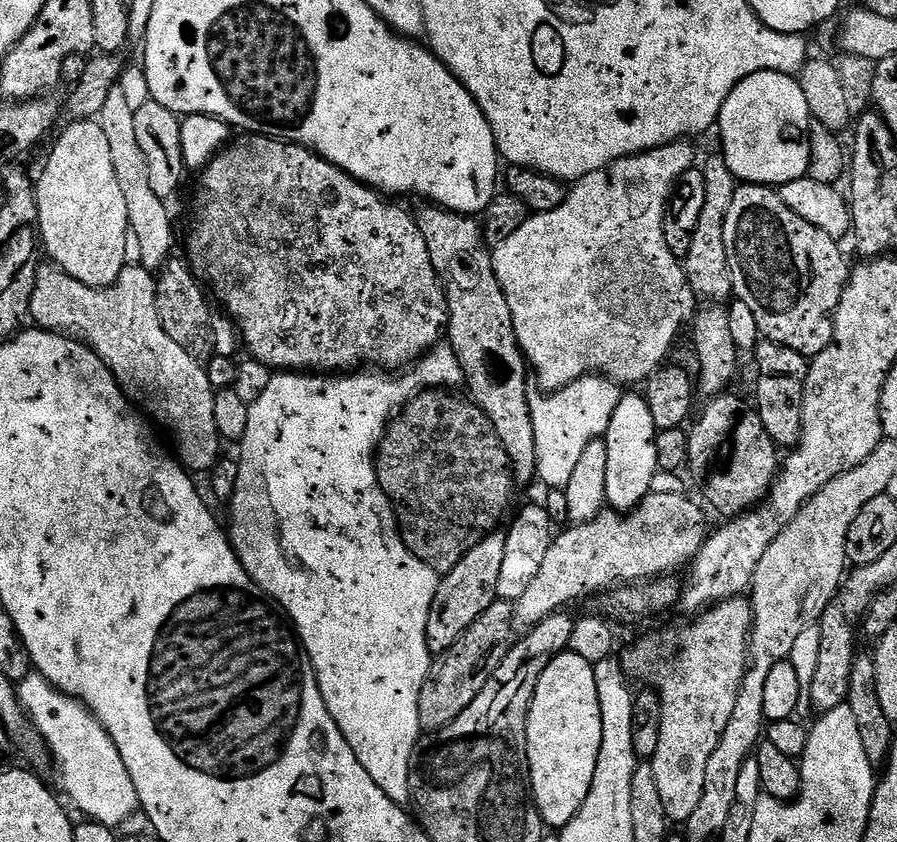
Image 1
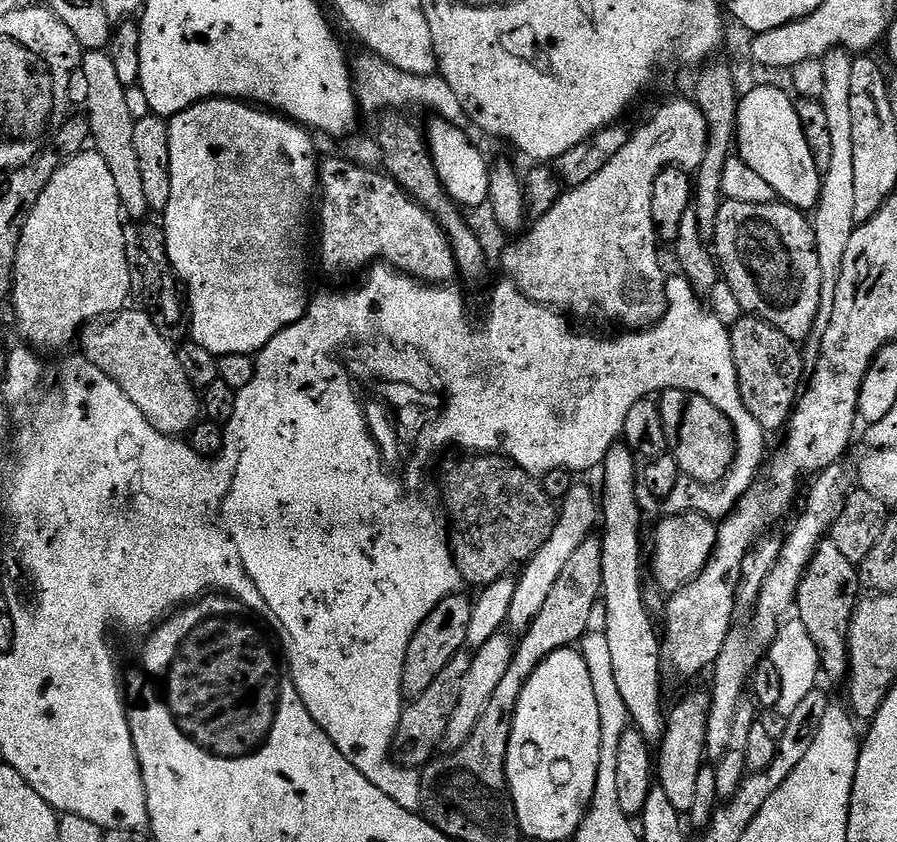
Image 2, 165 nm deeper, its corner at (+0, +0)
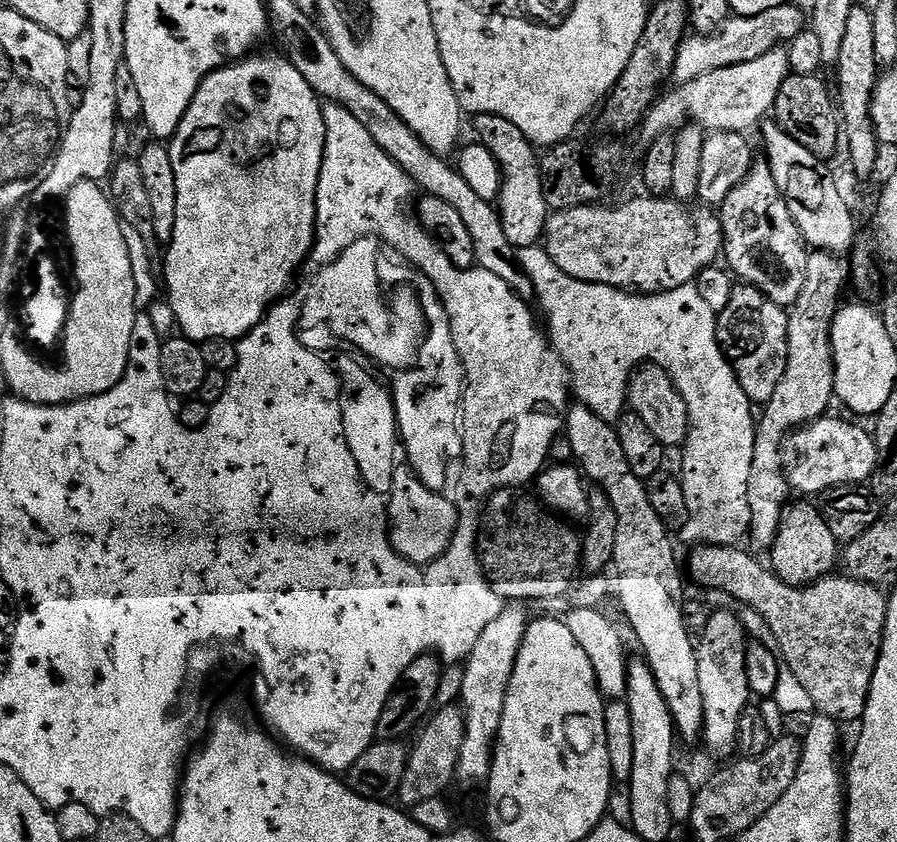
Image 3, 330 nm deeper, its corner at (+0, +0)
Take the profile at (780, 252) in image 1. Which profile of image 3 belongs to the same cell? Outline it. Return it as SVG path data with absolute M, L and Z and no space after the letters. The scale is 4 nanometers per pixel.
M756 158L752 168L742 178L740 184L730 190L724 203L719 205L720 229L724 231L723 259L737 281L754 286L770 298L778 307L791 309L792 303L802 294L802 286L806 286L806 262L810 251L804 243L804 236L798 230L790 210L786 206L784 196L778 190L778 182L774 182L774 174L770 170L767 159Z

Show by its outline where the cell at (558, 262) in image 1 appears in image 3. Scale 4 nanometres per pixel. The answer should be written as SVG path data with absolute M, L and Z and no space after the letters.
M780 46L762 54L760 58L754 58L752 62L710 70L690 82L673 87L673 92L665 96L663 93L645 114L639 129L640 136L644 142L654 141L679 129L687 120L708 132L747 133L748 128L756 123L759 125L765 119L763 116L771 113L778 98L778 89L789 74L788 53Z

